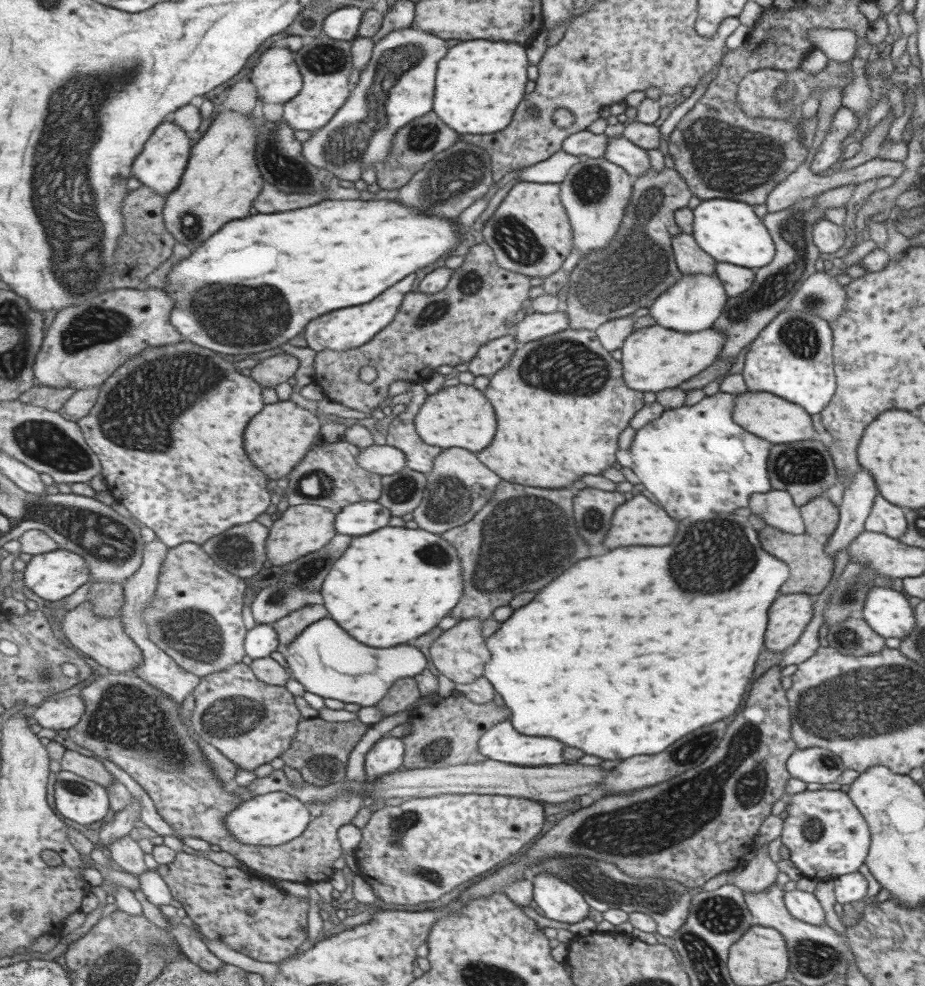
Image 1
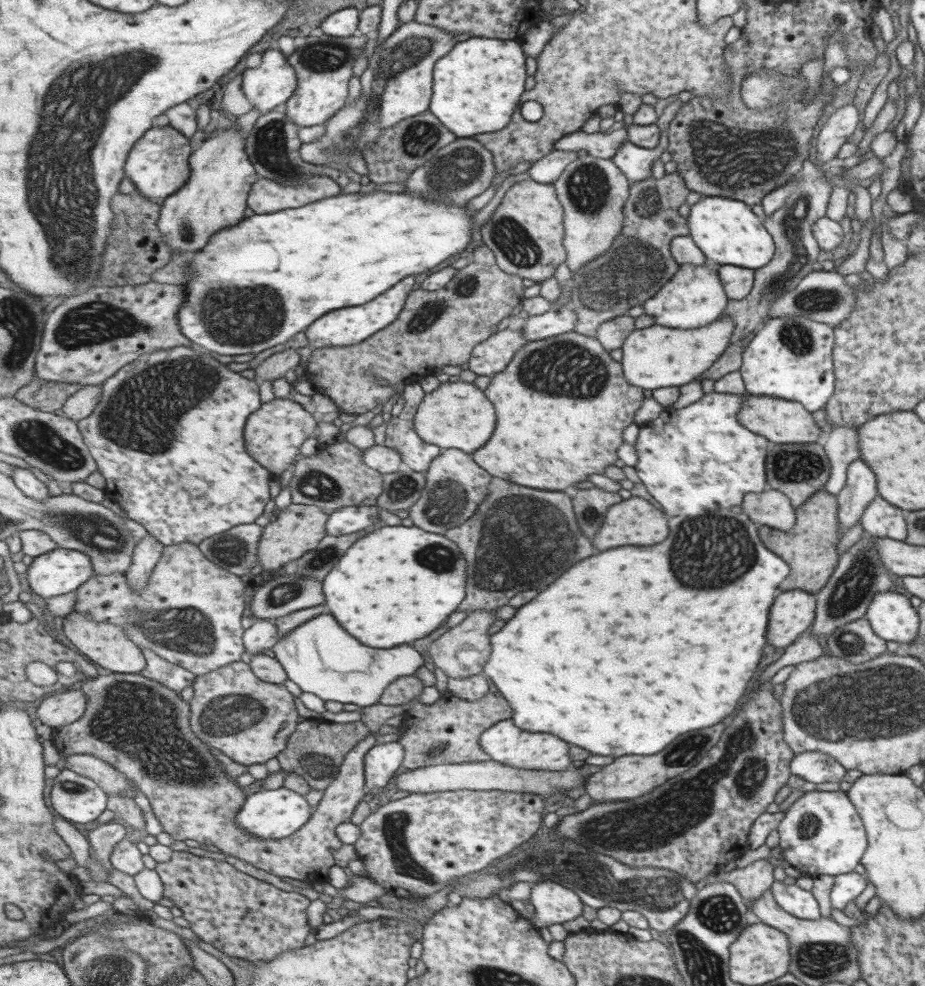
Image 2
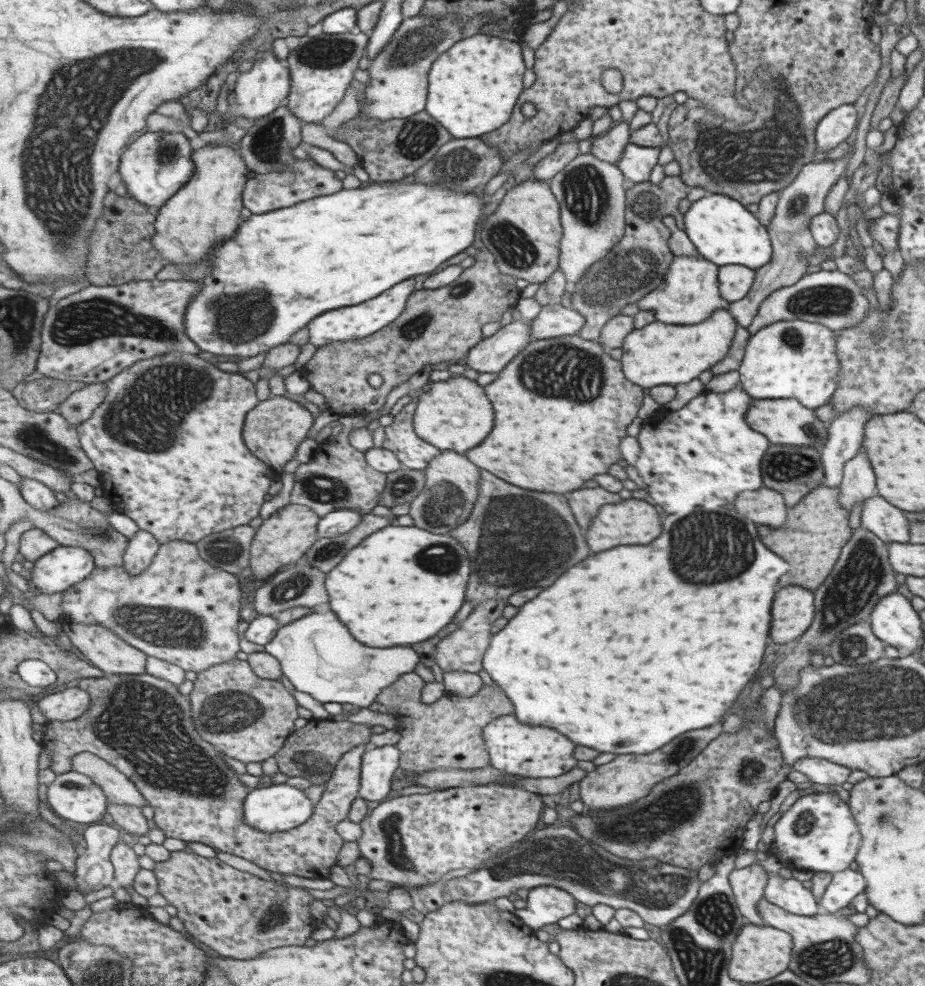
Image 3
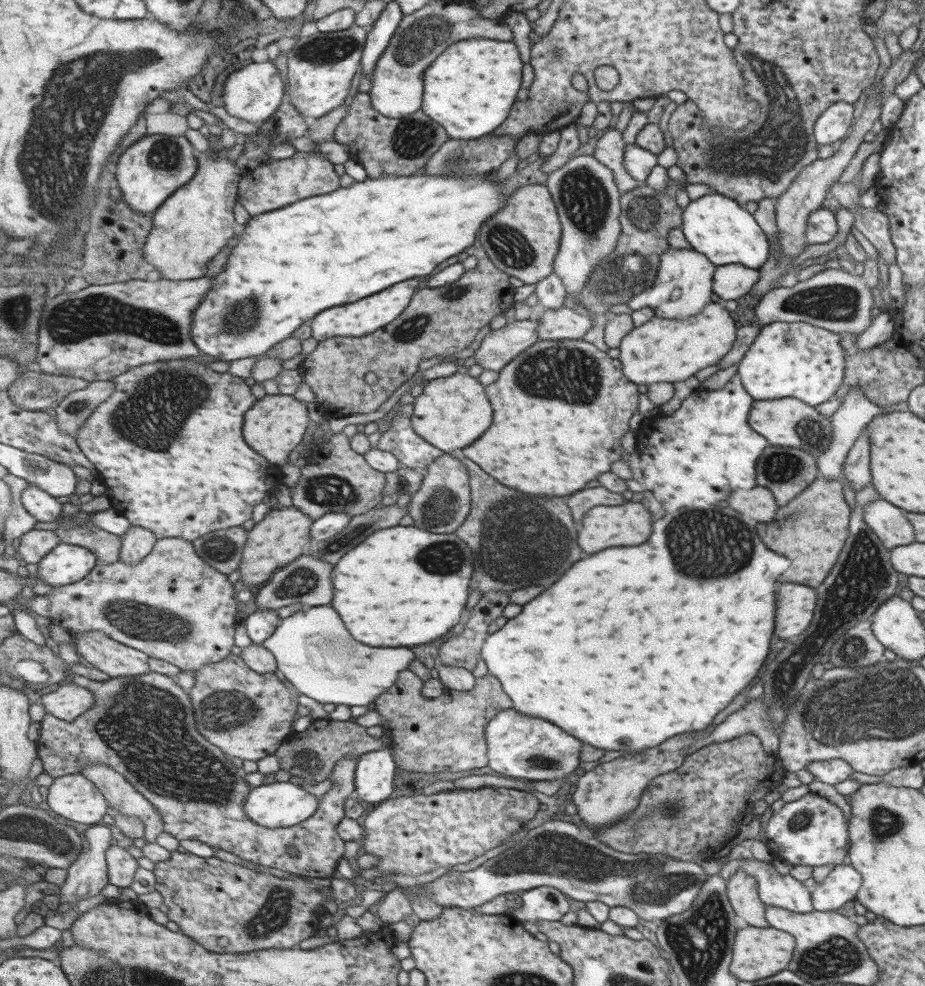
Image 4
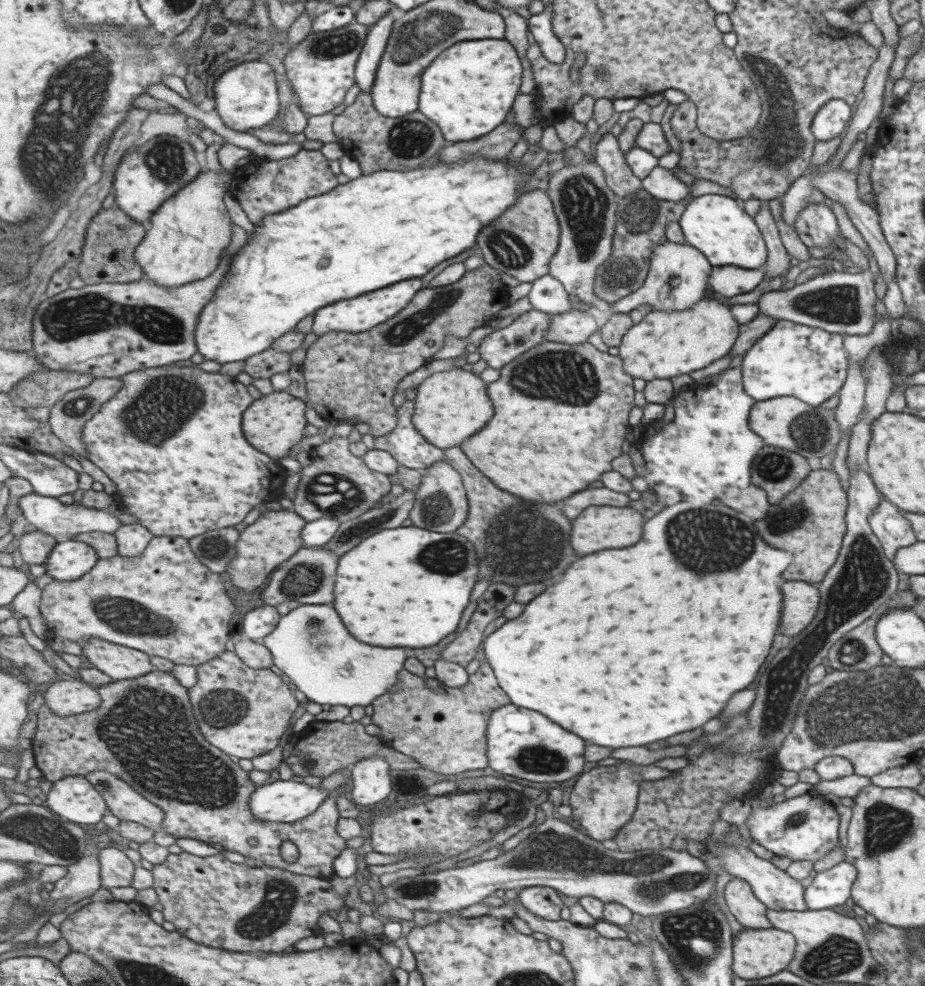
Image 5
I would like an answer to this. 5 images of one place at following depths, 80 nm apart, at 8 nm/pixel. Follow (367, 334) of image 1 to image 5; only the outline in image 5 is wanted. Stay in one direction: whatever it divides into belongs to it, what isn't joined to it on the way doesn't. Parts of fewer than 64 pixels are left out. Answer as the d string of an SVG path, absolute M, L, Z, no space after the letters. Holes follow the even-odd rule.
M419 277L416 278L417 280L407 279L405 282L400 281L389 287L381 288L381 292L373 291L367 296L359 296L353 300L341 300L341 302L320 308L314 315L314 334L320 338L329 331L357 333L375 328L378 324L391 319L395 314L399 314L403 310L403 306L413 298L415 292L421 290L421 280Z

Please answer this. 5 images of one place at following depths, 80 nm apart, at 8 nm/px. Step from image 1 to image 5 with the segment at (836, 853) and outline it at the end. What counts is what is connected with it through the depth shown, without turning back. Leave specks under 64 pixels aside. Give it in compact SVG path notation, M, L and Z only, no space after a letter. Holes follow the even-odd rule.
M814 792L772 803L767 808L751 809L743 825L749 826L751 840L774 855L785 856L791 861L809 860L814 863L838 846L839 816L825 802L824 796Z

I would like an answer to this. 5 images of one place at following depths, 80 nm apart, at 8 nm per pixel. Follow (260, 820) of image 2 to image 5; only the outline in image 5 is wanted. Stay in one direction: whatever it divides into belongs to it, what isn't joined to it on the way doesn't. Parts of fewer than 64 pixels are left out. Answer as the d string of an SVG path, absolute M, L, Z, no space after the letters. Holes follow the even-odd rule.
M289 780L262 785L252 794L251 809L257 818L277 823L296 823L307 818L333 795L319 786Z

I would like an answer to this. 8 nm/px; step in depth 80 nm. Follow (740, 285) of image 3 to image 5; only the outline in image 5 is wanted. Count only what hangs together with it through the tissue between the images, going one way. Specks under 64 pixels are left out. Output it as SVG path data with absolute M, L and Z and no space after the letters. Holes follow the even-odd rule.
M731 266L711 267L710 275L708 276L708 290L715 291L725 298L731 298L731 296L737 296L737 294L753 290L761 282L762 277L763 272L760 269L744 269Z

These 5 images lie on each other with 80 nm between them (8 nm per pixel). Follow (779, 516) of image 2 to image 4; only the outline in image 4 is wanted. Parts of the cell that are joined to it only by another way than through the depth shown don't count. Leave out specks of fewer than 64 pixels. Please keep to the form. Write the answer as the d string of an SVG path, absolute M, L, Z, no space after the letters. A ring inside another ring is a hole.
M751 488L749 490L735 490L729 495L727 504L741 514L747 514L751 520L769 522L777 512L777 504L773 500L772 492L767 488Z

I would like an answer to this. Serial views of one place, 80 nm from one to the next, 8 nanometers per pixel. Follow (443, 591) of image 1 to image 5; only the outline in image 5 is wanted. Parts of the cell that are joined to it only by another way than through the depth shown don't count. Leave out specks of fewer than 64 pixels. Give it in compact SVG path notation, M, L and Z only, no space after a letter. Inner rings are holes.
M413 525L381 530L339 560L335 608L341 612L345 624L349 624L349 632L357 640L365 640L365 644L377 644L381 648L425 648L437 644L457 628L479 574L480 558L472 541L455 531L429 532Z

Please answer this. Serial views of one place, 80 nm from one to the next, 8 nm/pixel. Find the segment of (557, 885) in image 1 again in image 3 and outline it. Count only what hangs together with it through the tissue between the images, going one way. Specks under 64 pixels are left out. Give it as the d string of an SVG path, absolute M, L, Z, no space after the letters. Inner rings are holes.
M540 886L528 890L525 908L514 910L515 915L529 928L555 924L558 920L575 913L575 899L564 889Z

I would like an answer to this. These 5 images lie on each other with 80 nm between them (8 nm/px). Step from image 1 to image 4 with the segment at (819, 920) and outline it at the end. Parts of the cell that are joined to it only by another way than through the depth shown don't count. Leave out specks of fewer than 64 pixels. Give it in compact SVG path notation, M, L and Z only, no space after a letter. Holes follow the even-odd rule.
M743 858L737 871L745 871L756 878L758 897L763 904L795 913L813 911L810 890L789 874L777 873L773 865L757 859Z

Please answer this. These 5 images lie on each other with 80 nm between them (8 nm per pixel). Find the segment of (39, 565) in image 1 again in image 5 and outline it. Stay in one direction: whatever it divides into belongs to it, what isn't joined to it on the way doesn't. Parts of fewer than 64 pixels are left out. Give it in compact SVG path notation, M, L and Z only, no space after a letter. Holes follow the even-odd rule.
M69 538L59 541L43 566L54 580L73 581L90 574L99 559L93 545Z

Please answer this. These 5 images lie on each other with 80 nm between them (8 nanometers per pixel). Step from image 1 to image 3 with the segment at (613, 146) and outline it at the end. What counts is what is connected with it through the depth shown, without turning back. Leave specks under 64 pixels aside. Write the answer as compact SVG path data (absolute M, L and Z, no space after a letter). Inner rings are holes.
M628 142L623 147L615 165L623 173L629 185L648 180L663 146L661 144L657 148L647 148Z

